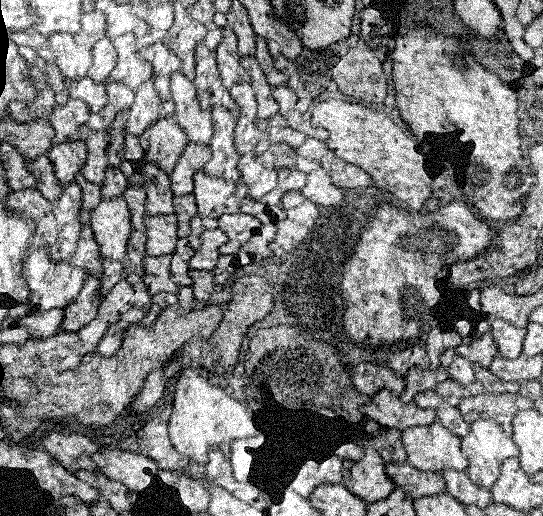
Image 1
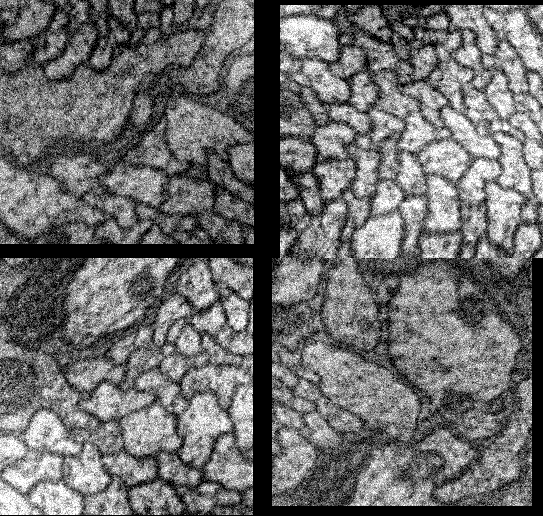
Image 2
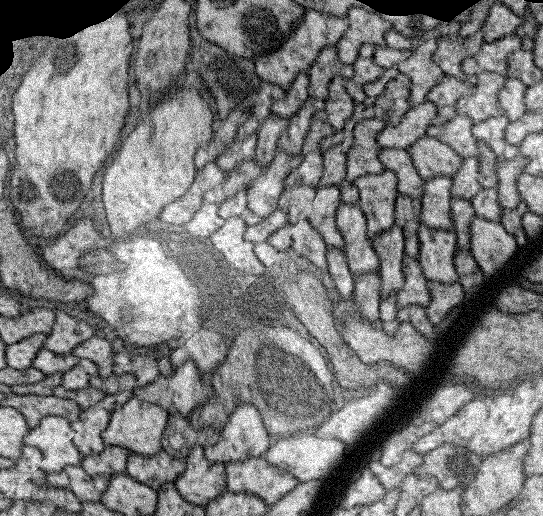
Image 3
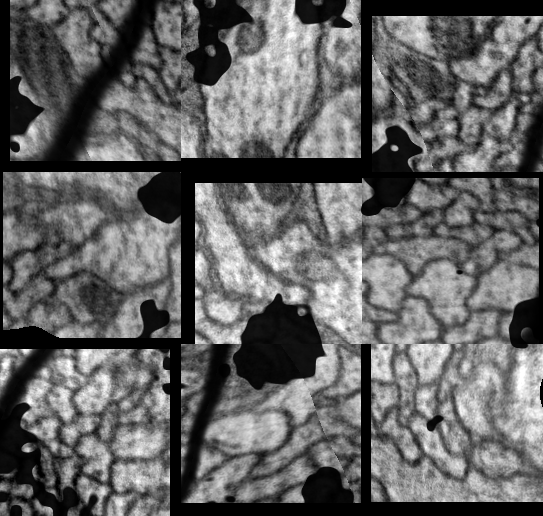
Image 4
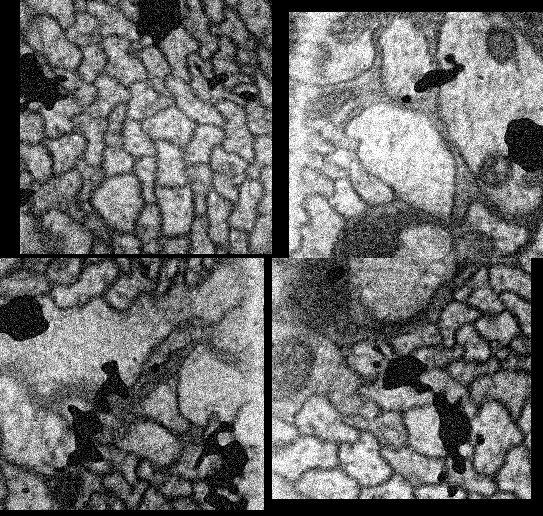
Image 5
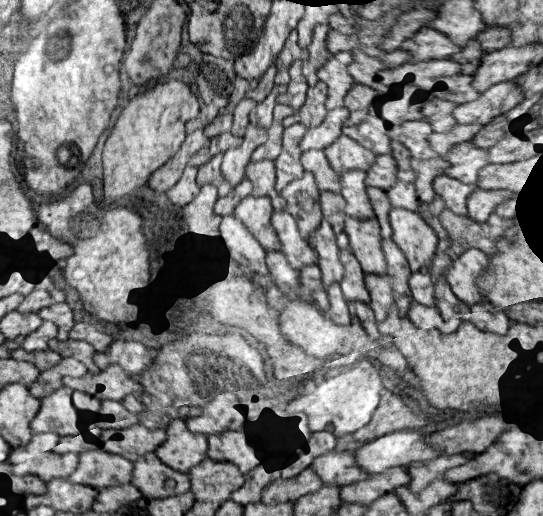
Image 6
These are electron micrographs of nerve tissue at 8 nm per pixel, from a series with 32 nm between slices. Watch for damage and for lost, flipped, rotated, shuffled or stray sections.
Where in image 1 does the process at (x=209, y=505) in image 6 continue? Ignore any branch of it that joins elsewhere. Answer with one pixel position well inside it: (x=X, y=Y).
(x=344, y=513)

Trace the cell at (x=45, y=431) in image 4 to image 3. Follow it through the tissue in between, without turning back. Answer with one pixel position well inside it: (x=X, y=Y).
(x=492, y=131)

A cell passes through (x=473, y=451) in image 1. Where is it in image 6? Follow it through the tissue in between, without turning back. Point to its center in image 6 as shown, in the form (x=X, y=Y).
(x=11, y=411)

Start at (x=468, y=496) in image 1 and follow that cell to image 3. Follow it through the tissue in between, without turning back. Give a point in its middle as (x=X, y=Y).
(x=115, y=460)

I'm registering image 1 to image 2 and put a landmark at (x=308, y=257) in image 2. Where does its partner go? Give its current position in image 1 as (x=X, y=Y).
(x=53, y=243)

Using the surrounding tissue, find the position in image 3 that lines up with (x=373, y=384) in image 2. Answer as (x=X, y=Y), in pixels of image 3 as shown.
(x=143, y=162)

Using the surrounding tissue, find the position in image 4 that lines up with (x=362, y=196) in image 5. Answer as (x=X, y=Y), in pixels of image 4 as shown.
(x=33, y=1)

